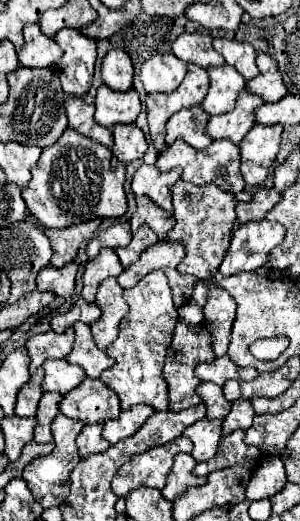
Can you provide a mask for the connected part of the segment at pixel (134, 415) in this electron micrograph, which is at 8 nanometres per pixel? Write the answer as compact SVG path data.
M144 404L132 406L130 410L122 410L116 420L106 420L104 422L102 436L110 444L116 444L116 442L132 436L146 422L146 418L152 416L152 414L154 414L154 410L152 408L146 408Z

